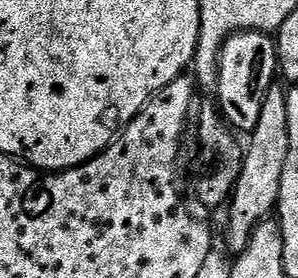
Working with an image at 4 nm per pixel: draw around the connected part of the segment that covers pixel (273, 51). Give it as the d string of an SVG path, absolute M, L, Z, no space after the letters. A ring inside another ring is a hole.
M249 31L226 39L218 59L216 104L223 120L235 133L249 134L254 129L264 98L268 98L268 90L276 83L278 75L278 46L273 35Z

